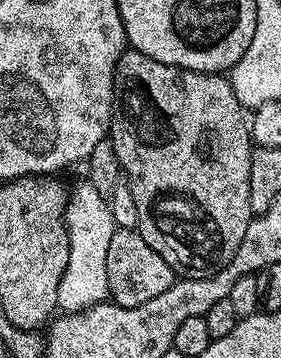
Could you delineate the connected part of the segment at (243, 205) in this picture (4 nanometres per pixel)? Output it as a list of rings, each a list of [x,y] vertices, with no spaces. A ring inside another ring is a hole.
[[[124,49],[123,54],[117,60],[117,68],[113,76],[113,104],[111,105],[109,141],[117,152],[117,160],[119,161],[122,177],[127,179],[133,194],[141,192],[137,188],[137,184],[135,184],[135,172],[147,172],[145,174],[145,186],[143,186],[143,192],[145,192],[143,204],[147,204],[147,202],[151,204],[153,202],[151,200],[153,198],[151,192],[161,192],[161,196],[165,192],[167,200],[159,200],[161,202],[161,216],[159,216],[161,220],[151,220],[151,218],[157,218],[157,216],[151,216],[153,210],[157,210],[157,208],[141,208],[141,206],[137,206],[137,212],[141,212],[141,221],[137,229],[139,232],[145,232],[146,235],[151,234],[151,232],[167,234],[167,228],[169,228],[171,236],[144,236],[145,244],[149,244],[149,248],[153,248],[153,252],[157,252],[157,256],[161,256],[161,260],[165,260],[165,264],[169,264],[169,268],[174,270],[176,275],[182,276],[187,280],[192,278],[209,278],[221,268],[225,268],[225,264],[229,264],[229,260],[233,260],[241,240],[245,240],[245,228],[249,228],[253,217],[249,208],[249,160],[251,159],[253,149],[251,128],[245,108],[239,103],[237,96],[233,92],[230,77],[223,74],[202,74],[196,70],[180,70],[178,66],[161,64],[157,60],[145,56],[139,50]]]

